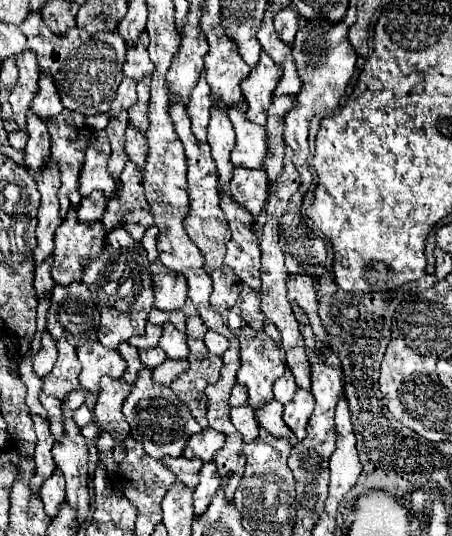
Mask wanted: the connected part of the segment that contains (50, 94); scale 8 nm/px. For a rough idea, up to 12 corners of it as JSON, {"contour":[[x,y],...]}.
{"contour":[[50,75],[40,77],[32,111],[46,121],[64,111]]}

